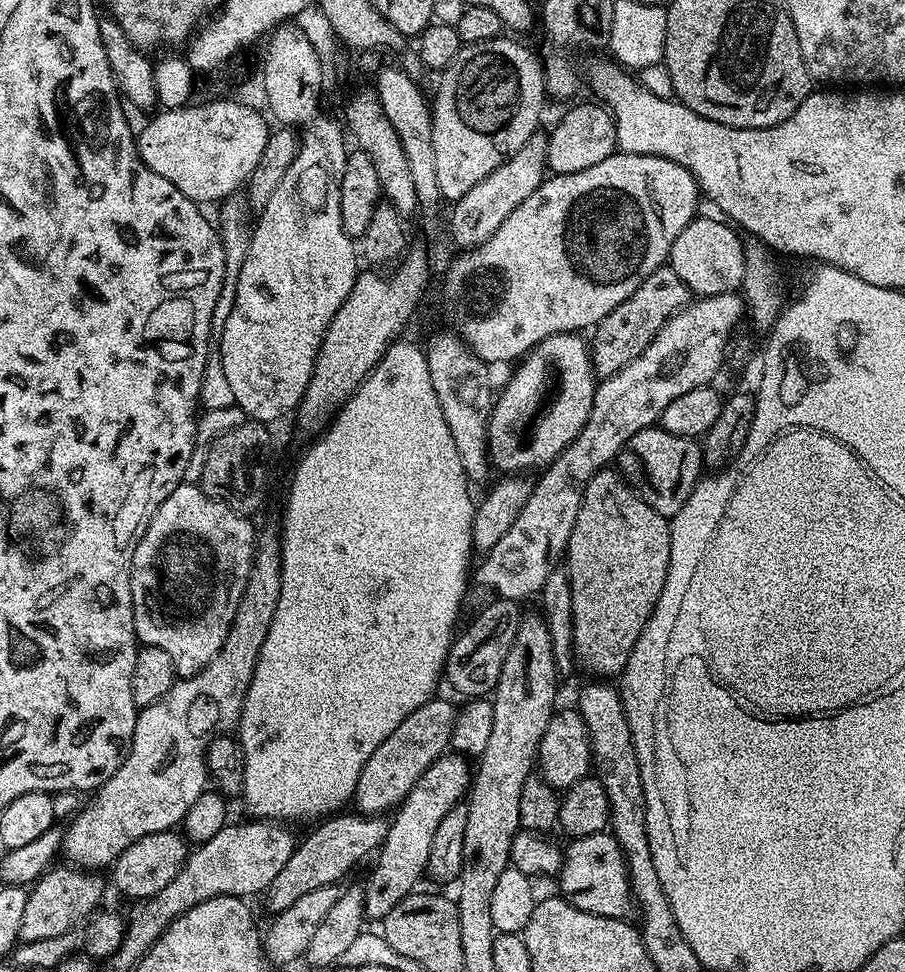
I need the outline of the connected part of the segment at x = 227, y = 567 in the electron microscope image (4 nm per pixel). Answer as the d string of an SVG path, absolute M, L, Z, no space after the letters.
M180 483L160 503L134 550L130 575L130 611L134 614L136 639L141 645L158 646L170 654L177 677L193 676L203 670L222 650L226 634L234 622L234 610L246 590L252 561L256 559L253 521L240 516L230 506L211 500L195 484Z

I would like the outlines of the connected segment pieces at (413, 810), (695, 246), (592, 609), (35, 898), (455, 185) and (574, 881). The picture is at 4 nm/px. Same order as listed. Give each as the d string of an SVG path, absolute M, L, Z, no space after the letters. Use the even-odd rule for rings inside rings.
M445 754L436 759L414 782L407 798L395 809L388 833L375 857L376 865L368 876L364 889L364 914L369 921L383 922L386 914L409 896L417 887L420 875L425 875L430 858L430 846L434 846L434 834L438 826L465 799L470 788L470 764L459 754Z
M697 216L671 246L668 266L699 297L739 291L744 285L745 252L741 235L725 221Z
M615 467L604 468L586 486L586 494L582 498L582 506L578 506L578 518L574 518L574 530L570 530L568 539L568 551L566 553L566 567L568 569L568 581L570 582L570 594L574 598L574 618L573 622L573 644L572 651L579 667L584 667L586 671L593 672L596 678L616 678L623 672L626 662L630 662L630 650L634 650L634 642L638 642L640 635L644 633L646 622L650 614L656 608L658 598L662 594L662 586L666 586L666 574L668 573L668 563L670 562L670 534L672 526L669 517L658 514L636 493L635 488L620 475Z
M53 866L31 885L25 913L22 914L19 941L34 942L47 936L61 936L83 925L101 907L104 888L91 880L89 873L72 866ZM100 904L100 905L99 905Z
M507 35L495 36L492 40L465 44L460 53L439 73L440 85L436 98L432 98L432 129L434 130L434 158L438 173L438 190L445 201L455 202L469 190L474 190L486 174L490 174L508 157L513 156L529 138L537 135L540 115L544 112L544 65L524 44L507 40Z
M605 830L578 836L569 844L572 845L563 849L564 861L560 864L558 873L558 881L560 880L559 895L583 912L598 914L606 918L625 919L629 915L627 912L633 911L634 908L632 887L628 881L628 867L624 861L624 855L618 846L618 842L612 837L611 831Z

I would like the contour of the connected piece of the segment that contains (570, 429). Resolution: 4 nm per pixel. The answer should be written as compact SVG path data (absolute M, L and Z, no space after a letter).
M574 332L547 336L513 368L516 369L513 370L508 385L501 392L499 389L495 397L488 419L488 459L491 467L495 471L497 468L500 474L536 474L552 464L554 458L558 458L558 454L562 454L562 450L566 450L566 446L578 438L582 426L586 426L598 377L592 369L589 341Z

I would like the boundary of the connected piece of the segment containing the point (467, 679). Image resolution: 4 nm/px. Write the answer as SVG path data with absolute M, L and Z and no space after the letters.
M503 598L493 599L493 604L488 604L472 620L472 625L461 631L452 641L452 648L448 652L446 665L446 680L449 680L464 698L484 698L495 689L498 678L502 674L502 662L506 662L506 654L510 654L510 646L514 646L514 634L518 634L518 626L522 619L521 605L514 600Z

